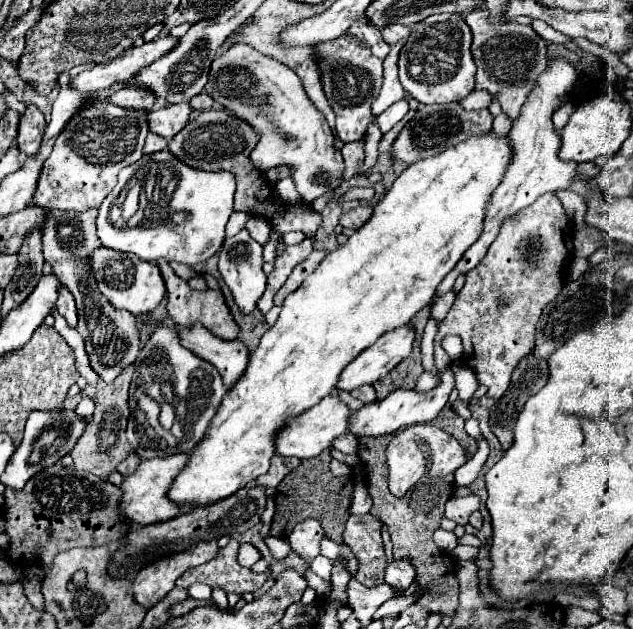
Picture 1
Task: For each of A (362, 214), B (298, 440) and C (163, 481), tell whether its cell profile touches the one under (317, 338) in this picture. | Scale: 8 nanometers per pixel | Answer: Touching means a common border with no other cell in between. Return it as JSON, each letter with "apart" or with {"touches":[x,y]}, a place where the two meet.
{"A":{"touches":[368,220]},"B":{"touches":[297,418]},"C":{"touches":[173,481]}}

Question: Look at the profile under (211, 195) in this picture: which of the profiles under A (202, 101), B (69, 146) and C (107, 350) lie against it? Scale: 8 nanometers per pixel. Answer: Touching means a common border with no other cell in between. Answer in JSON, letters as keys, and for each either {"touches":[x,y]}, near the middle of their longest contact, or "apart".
{"A":"apart","B":{"touches":[117,180]},"C":{"touches":[95,229]}}

